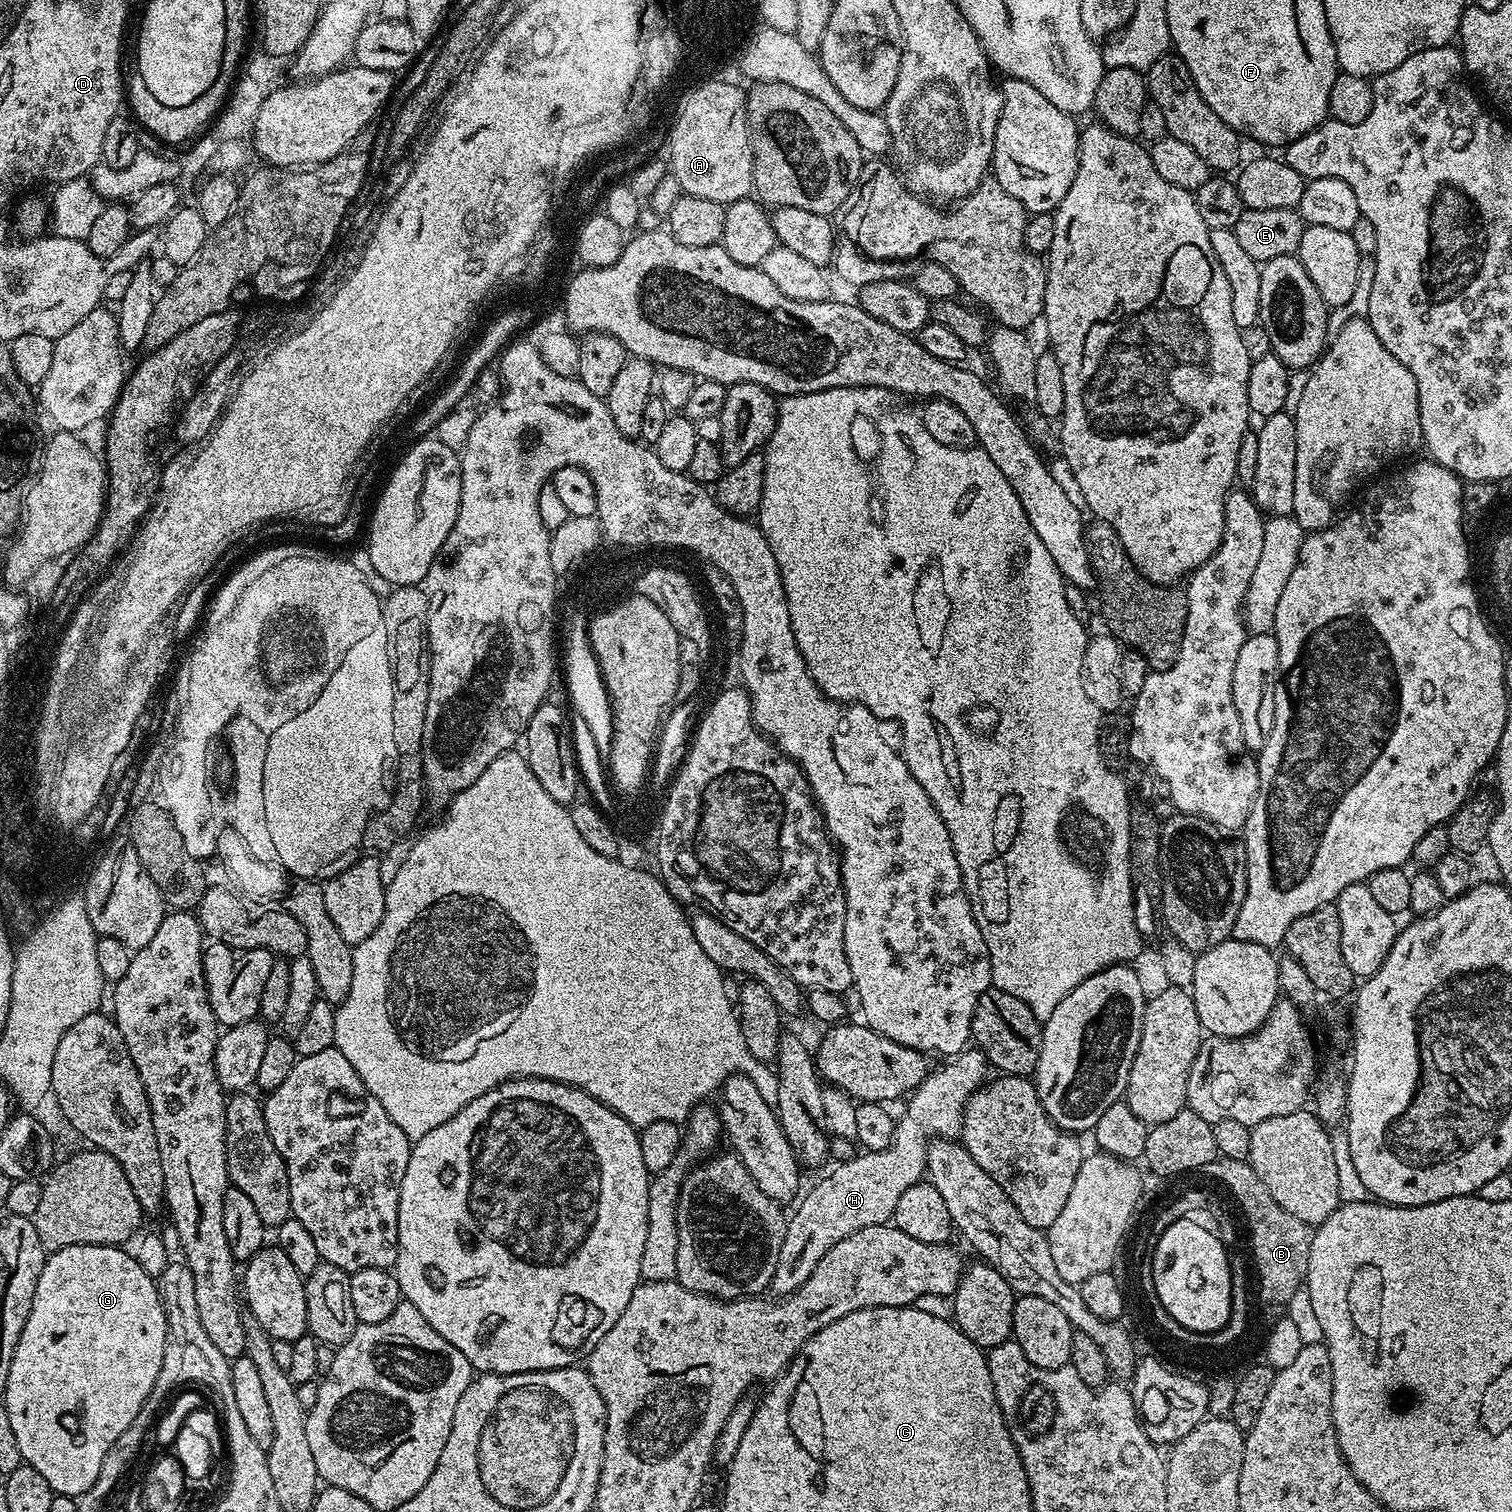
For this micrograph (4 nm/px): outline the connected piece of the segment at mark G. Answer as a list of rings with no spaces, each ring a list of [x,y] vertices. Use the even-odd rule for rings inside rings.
[[[91,1244],[90,1246],[66,1246],[62,1250],[51,1253],[44,1261],[44,1269],[38,1278],[38,1286],[34,1290],[34,1302],[28,1315],[26,1326],[20,1335],[18,1346],[14,1350],[14,1358],[10,1362],[10,1374],[6,1386],[2,1389],[2,1407],[10,1414],[10,1427],[14,1430],[14,1439],[18,1442],[18,1450],[22,1450],[25,1464],[29,1464],[46,1482],[50,1482],[53,1493],[58,1496],[83,1497],[89,1492],[98,1478],[98,1470],[102,1470],[102,1458],[106,1458],[106,1450],[118,1442],[122,1430],[138,1418],[138,1410],[149,1403],[152,1388],[157,1387],[156,1379],[162,1370],[162,1358],[166,1346],[166,1314],[160,1301],[160,1291],[156,1289],[156,1280],[135,1261],[131,1253],[120,1246],[110,1244]]]

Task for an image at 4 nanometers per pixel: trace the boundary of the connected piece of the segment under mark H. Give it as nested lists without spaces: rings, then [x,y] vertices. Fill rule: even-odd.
[[[975,1046],[965,1047],[960,1055],[951,1057],[947,1062],[941,1064],[944,1065],[937,1072],[936,1069],[931,1071],[929,1076],[917,1086],[916,1091],[911,1093],[904,1117],[899,1117],[896,1120],[894,1138],[889,1148],[877,1152],[864,1150],[852,1156],[851,1159],[839,1161],[835,1165],[837,1168],[829,1176],[822,1177],[801,1198],[796,1213],[793,1216],[791,1213],[787,1217],[788,1225],[786,1234],[782,1238],[782,1250],[778,1250],[778,1266],[774,1266],[771,1291],[776,1291],[776,1294],[787,1294],[798,1290],[798,1286],[802,1286],[802,1282],[806,1282],[806,1278],[810,1278],[810,1274],[814,1274],[814,1266],[818,1266],[818,1262],[822,1262],[822,1254],[826,1254],[826,1250],[830,1250],[830,1246],[842,1242],[842,1238],[846,1238],[866,1226],[888,1224],[896,1215],[898,1198],[902,1198],[902,1194],[906,1194],[906,1190],[910,1186],[921,1183],[925,1179],[930,1138],[959,1137],[964,1107],[968,1104],[969,1098],[978,1089],[983,1088],[989,1079],[990,1065],[983,1052]]]

